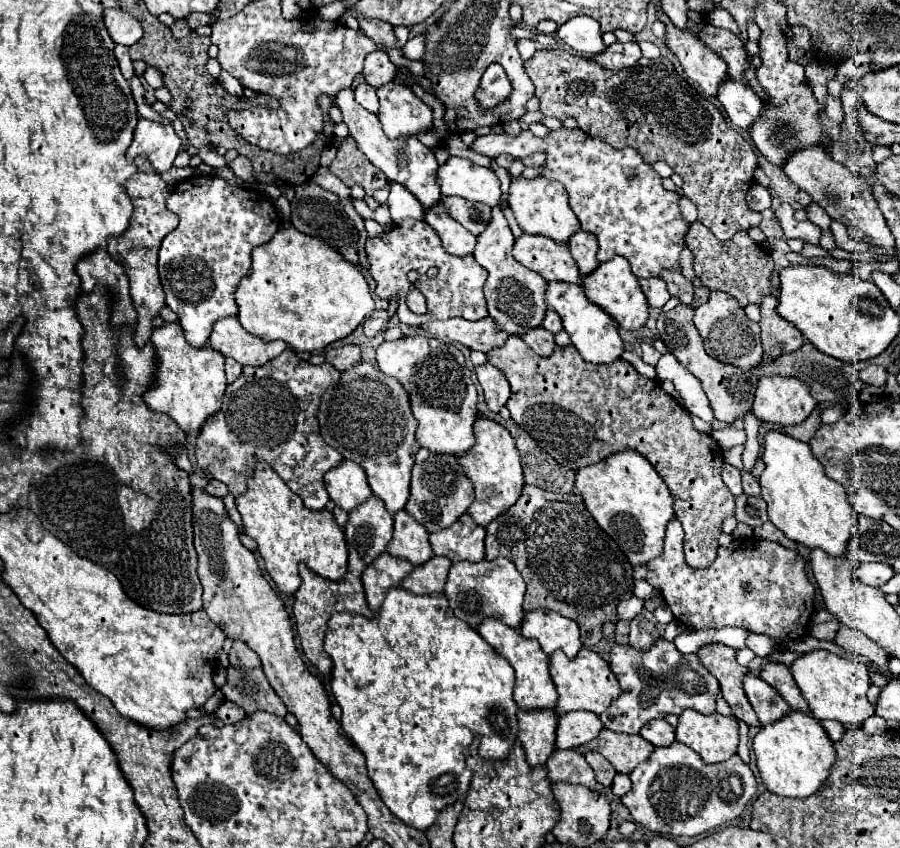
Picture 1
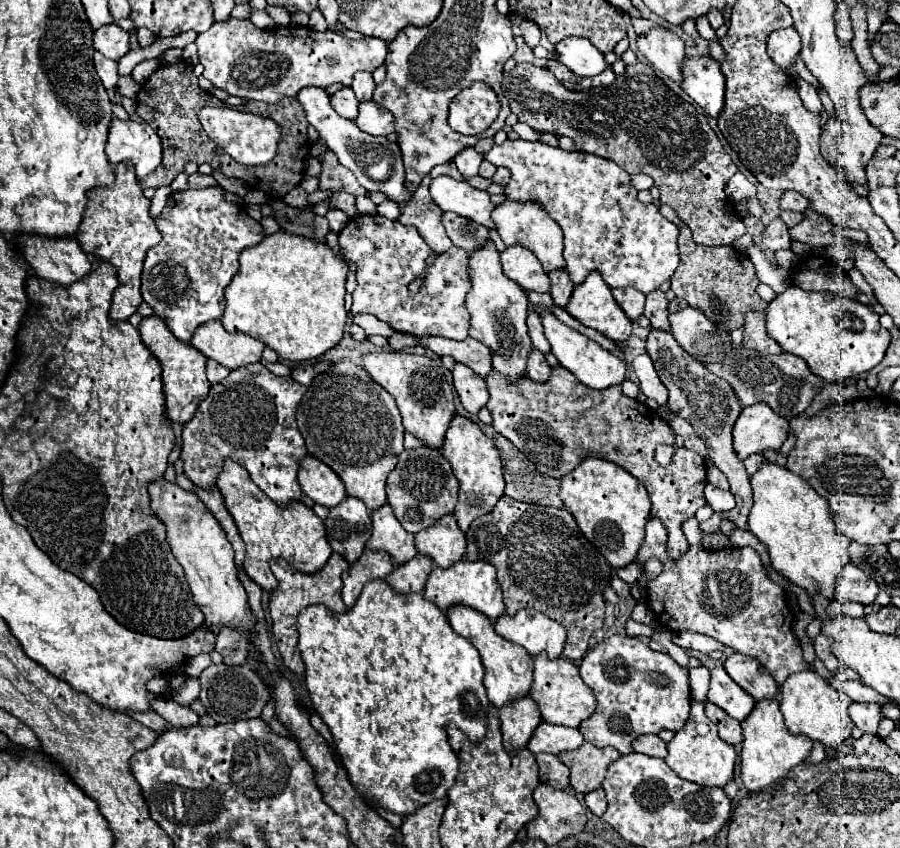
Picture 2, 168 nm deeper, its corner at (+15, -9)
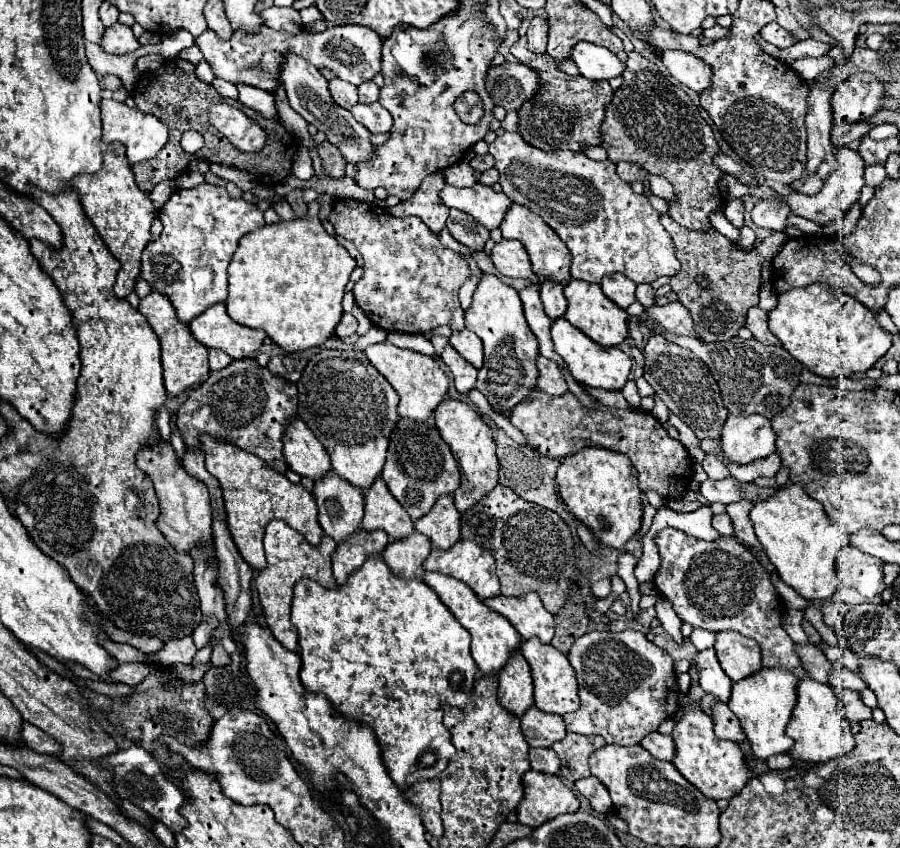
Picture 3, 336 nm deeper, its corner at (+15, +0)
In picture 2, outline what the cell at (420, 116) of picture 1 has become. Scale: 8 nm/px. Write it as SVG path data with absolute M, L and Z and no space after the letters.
M373 100L359 104L359 114L355 118L355 124L373 136L387 136L393 132L395 126L395 118L389 110L385 110L383 106L377 106Z

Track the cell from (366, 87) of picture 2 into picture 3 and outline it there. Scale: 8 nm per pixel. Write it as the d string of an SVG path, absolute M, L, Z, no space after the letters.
M373 81L359 85L359 103L373 103L379 99L379 87Z

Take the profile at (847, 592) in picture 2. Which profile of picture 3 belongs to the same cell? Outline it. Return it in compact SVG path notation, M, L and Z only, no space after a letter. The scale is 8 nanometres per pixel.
M843 547L837 555L837 571L841 575L841 585L833 599L859 605L859 603L881 603L883 585L883 561L859 551L857 547Z

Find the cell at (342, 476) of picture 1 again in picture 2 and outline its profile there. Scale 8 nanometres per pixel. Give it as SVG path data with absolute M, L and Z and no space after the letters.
M309 454L301 458L297 480L299 480L301 490L313 502L323 504L327 508L339 504L347 496L341 478L327 464L321 464L321 460Z

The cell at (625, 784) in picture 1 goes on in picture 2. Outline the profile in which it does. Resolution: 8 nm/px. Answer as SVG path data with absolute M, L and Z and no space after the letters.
M597 788L589 794L585 794L585 806L595 814L595 816L603 816L605 808L607 808L607 800L605 800L605 792L603 788Z

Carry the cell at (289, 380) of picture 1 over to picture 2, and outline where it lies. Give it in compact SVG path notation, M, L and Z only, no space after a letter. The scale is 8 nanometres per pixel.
M261 362L231 370L223 382L211 386L209 396L183 426L181 460L187 478L199 488L209 488L215 484L223 460L231 458L245 466L251 480L255 480L271 500L277 500L279 504L299 500L301 488L297 482L297 470L307 448L297 430L295 410L305 392L307 386L271 374Z

